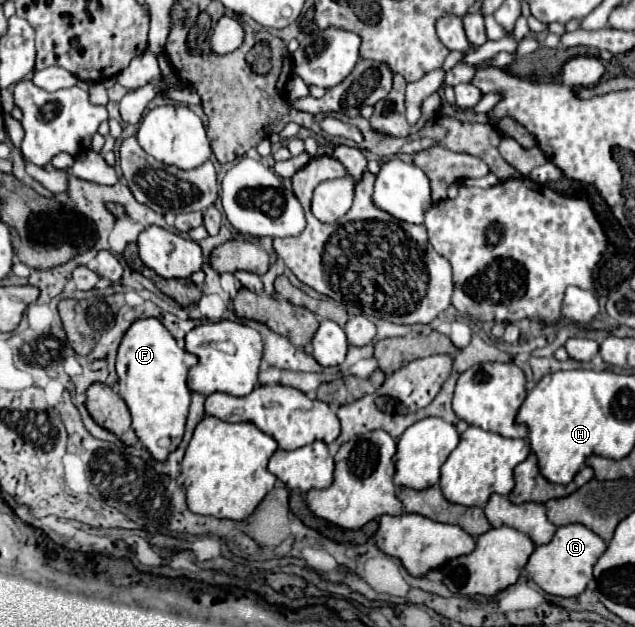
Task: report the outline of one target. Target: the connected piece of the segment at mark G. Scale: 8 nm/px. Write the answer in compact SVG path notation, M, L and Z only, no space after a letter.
M575 523L559 527L551 543L535 547L533 555L529 557L525 571L529 577L549 595L561 595L561 597L577 597L585 591L587 583L593 579L593 565L607 551L605 541L595 535L591 529Z

